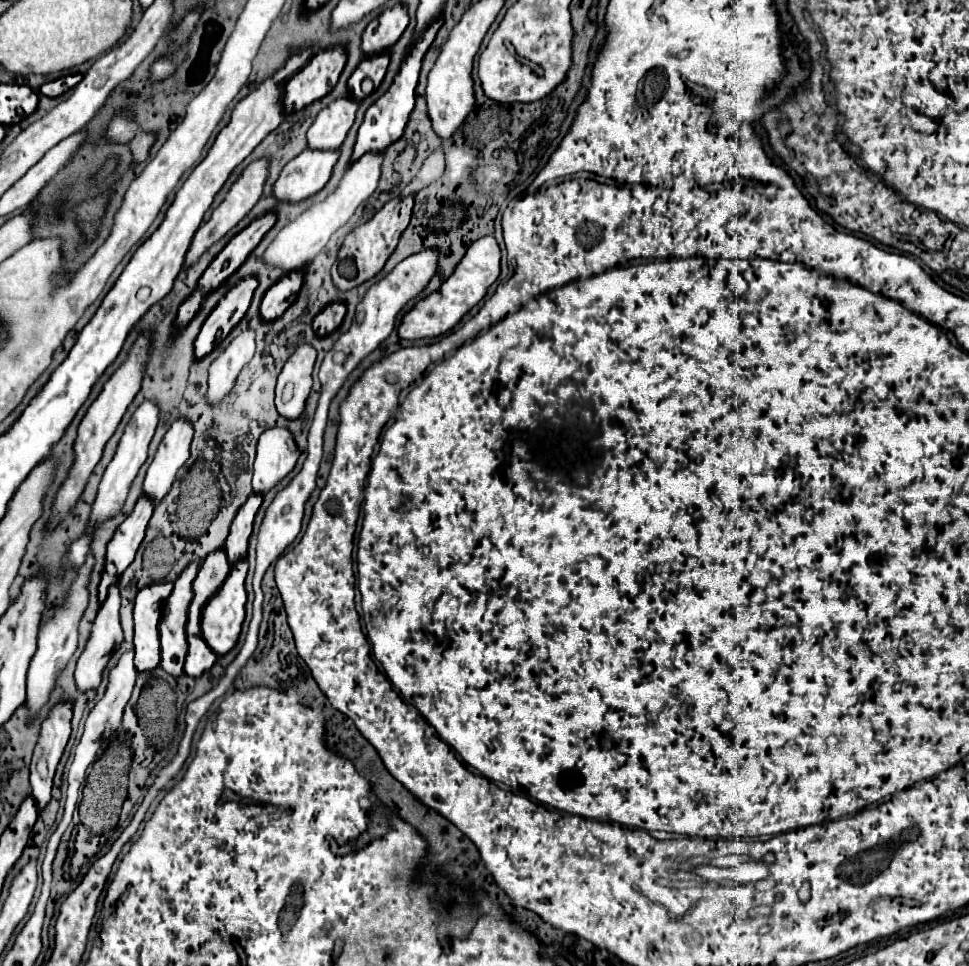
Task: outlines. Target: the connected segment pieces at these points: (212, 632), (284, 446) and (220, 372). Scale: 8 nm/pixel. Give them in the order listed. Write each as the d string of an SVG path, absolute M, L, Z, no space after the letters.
M239 560L231 566L225 582L221 584L219 592L207 600L209 604L205 604L205 608L201 608L201 634L205 638L205 642L215 650L215 654L223 656L227 654L241 632L241 624L245 618L245 600L247 600L247 592L245 592L245 574L247 574L247 560Z
M273 426L259 436L255 472L253 472L253 490L269 492L279 480L283 480L295 466L299 458L299 448L293 440L293 434L285 426Z
M251 328L243 330L231 344L213 360L209 366L209 390L207 400L209 404L219 402L219 398L227 396L235 384L237 372L253 358L255 352L255 332Z

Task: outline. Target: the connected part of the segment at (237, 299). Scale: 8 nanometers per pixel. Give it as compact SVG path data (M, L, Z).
M247 276L239 280L231 290L227 290L227 294L219 300L219 304L213 308L213 312L203 322L203 328L195 342L197 358L207 356L237 326L237 322L245 316L251 304L251 296L257 284L259 282L255 276Z

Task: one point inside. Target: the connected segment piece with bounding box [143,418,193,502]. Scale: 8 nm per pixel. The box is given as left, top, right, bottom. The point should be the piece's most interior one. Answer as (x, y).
(174, 449)

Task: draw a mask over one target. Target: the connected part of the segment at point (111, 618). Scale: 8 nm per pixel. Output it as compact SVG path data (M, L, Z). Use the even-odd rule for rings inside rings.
M111 584L107 590L107 598L101 604L91 626L91 634L87 638L89 644L77 660L75 680L79 690L95 690L101 684L101 672L107 666L113 648L123 642L123 630L119 624L119 602L119 588L117 584Z

